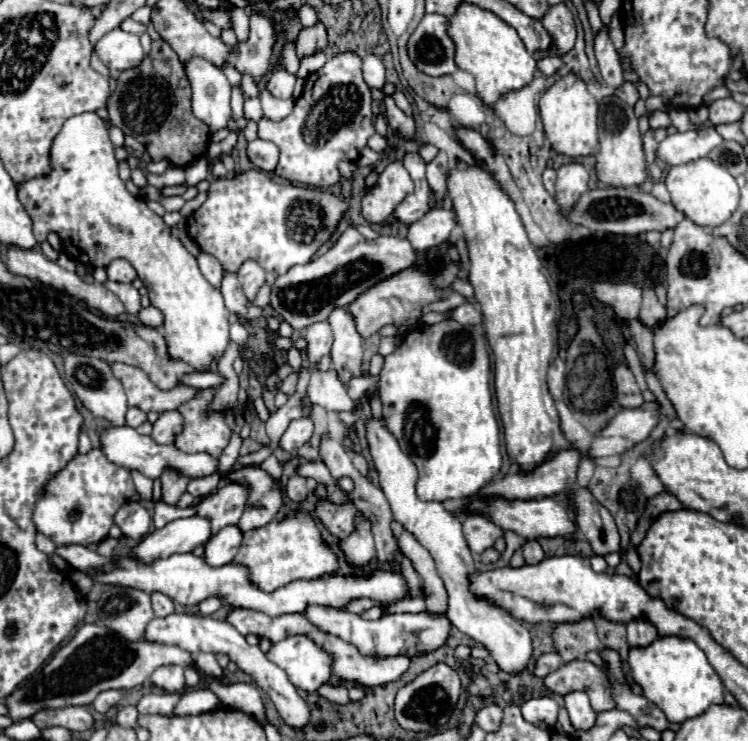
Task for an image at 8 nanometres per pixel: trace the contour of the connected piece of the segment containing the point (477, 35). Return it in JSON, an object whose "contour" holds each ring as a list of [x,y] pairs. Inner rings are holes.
{"contour":[[[462,1],[448,21],[448,37],[456,45],[456,65],[474,77],[476,93],[486,105],[492,105],[504,93],[522,89],[532,81],[536,71],[534,57],[526,51],[516,31],[498,15],[492,15],[492,11],[486,11],[474,3]]]}

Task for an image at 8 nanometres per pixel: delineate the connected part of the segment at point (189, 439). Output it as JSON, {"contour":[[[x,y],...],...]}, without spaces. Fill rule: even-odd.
{"contour":[[[202,389],[192,399],[182,403],[178,411],[184,417],[184,429],[176,437],[174,445],[184,453],[208,453],[220,459],[224,447],[230,441],[230,427],[226,423],[226,411],[212,411],[216,389]]]}

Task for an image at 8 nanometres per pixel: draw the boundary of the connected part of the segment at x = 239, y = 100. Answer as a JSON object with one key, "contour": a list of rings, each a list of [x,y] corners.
{"contour":[[[238,85],[232,87],[232,117],[238,119],[242,115],[242,105],[244,105],[244,97],[242,97],[242,89]]]}

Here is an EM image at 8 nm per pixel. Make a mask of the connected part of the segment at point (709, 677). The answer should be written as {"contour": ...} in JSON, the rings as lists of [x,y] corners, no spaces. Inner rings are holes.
{"contour":[[[660,635],[646,647],[630,647],[628,667],[634,683],[644,689],[644,697],[660,707],[668,721],[684,723],[706,711],[714,703],[724,703],[722,699],[722,679],[708,663],[704,651],[692,641],[678,635]]]}

